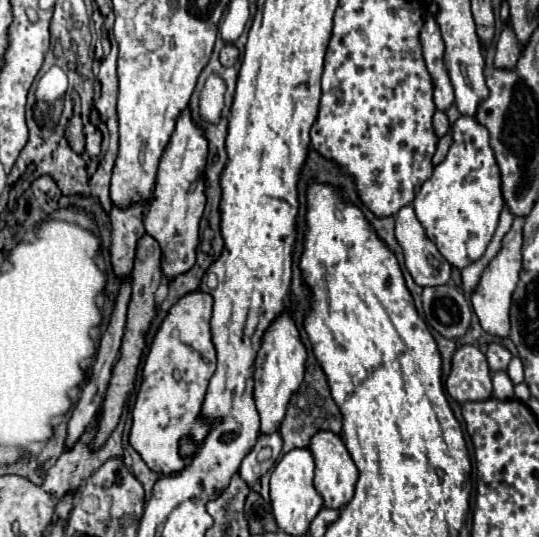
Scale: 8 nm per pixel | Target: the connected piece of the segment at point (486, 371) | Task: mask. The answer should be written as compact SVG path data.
M460 346L452 356L446 390L456 402L484 400L492 396L492 378L486 356L476 346Z

